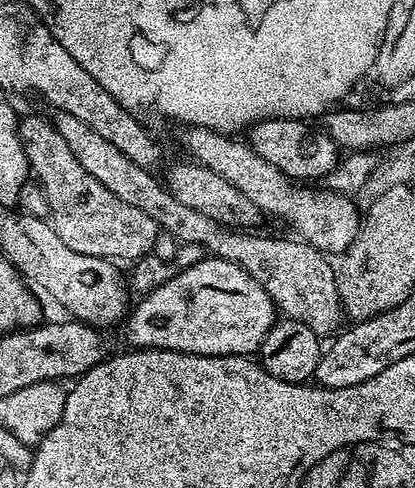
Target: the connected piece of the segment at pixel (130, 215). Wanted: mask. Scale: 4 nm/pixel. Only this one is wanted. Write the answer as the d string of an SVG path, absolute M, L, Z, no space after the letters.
M23 114L18 125L18 136L28 157L30 175L42 182L46 203L50 206L49 222L68 249L114 261L137 261L155 250L154 242L160 236L158 223L152 221L148 213L136 209L136 205L128 205L128 201L120 201L116 193L104 189L104 185L100 185L100 181L96 181L96 177L92 177L92 173L88 173L76 157L72 157L68 141L60 137L47 116L45 119L42 115Z

